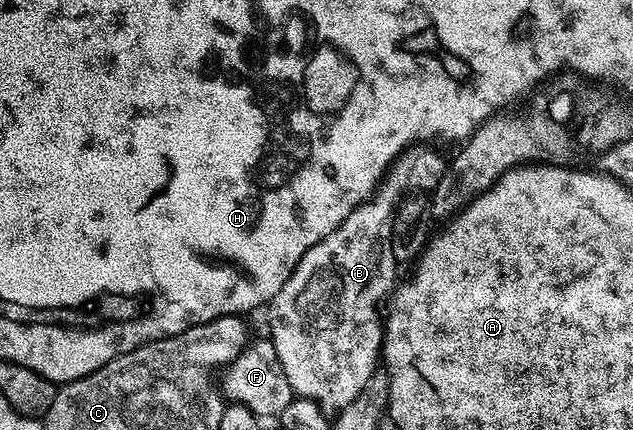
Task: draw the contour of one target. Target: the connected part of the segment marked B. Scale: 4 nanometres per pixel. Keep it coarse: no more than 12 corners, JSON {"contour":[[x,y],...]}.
{"contour":[[411,145],[266,304],[292,392],[337,413],[380,362]]}

